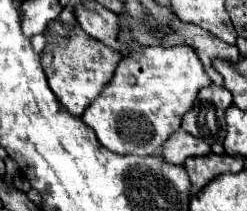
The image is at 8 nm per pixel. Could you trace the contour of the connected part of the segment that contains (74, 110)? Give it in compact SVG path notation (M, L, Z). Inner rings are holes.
M60 17L52 19L46 27L48 35L62 35L66 37L60 45L46 45L42 51L42 67L48 77L50 89L58 97L58 101L76 117L84 113L84 109L102 93L104 85L114 75L114 69L122 55L104 43L90 37L76 21L76 25L66 25L60 21Z

